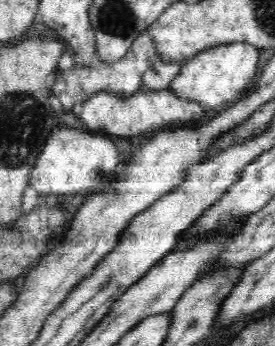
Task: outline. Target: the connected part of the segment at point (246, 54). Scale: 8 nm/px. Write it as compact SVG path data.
M250 43L218 44L202 49L181 64L181 70L173 77L170 89L185 100L195 100L218 110L220 106L240 99L251 85L256 75L258 52Z

